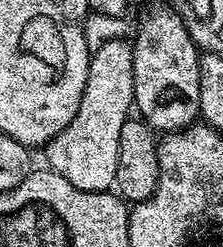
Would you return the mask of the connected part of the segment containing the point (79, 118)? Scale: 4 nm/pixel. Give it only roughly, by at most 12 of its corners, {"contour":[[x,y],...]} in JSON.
{"contour":[[123,39],[94,49],[77,115],[45,146],[81,191],[115,184],[135,100]]}

